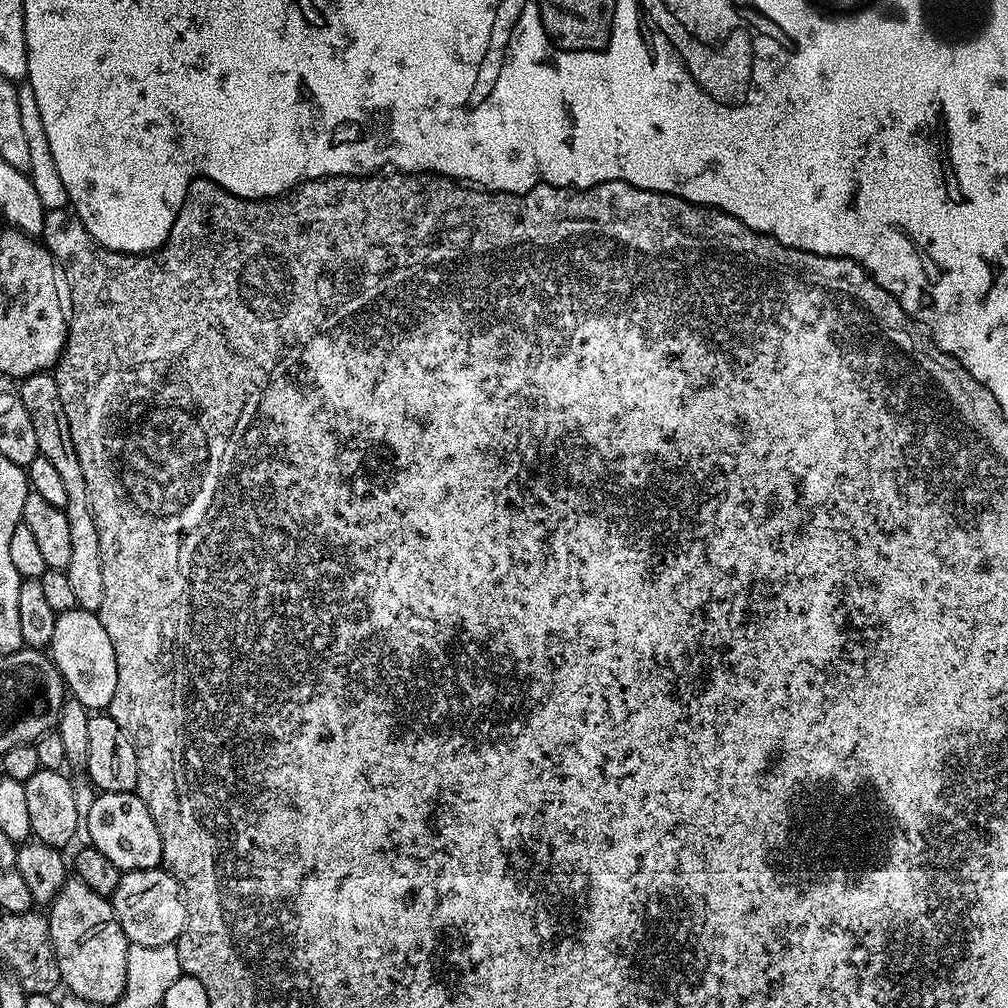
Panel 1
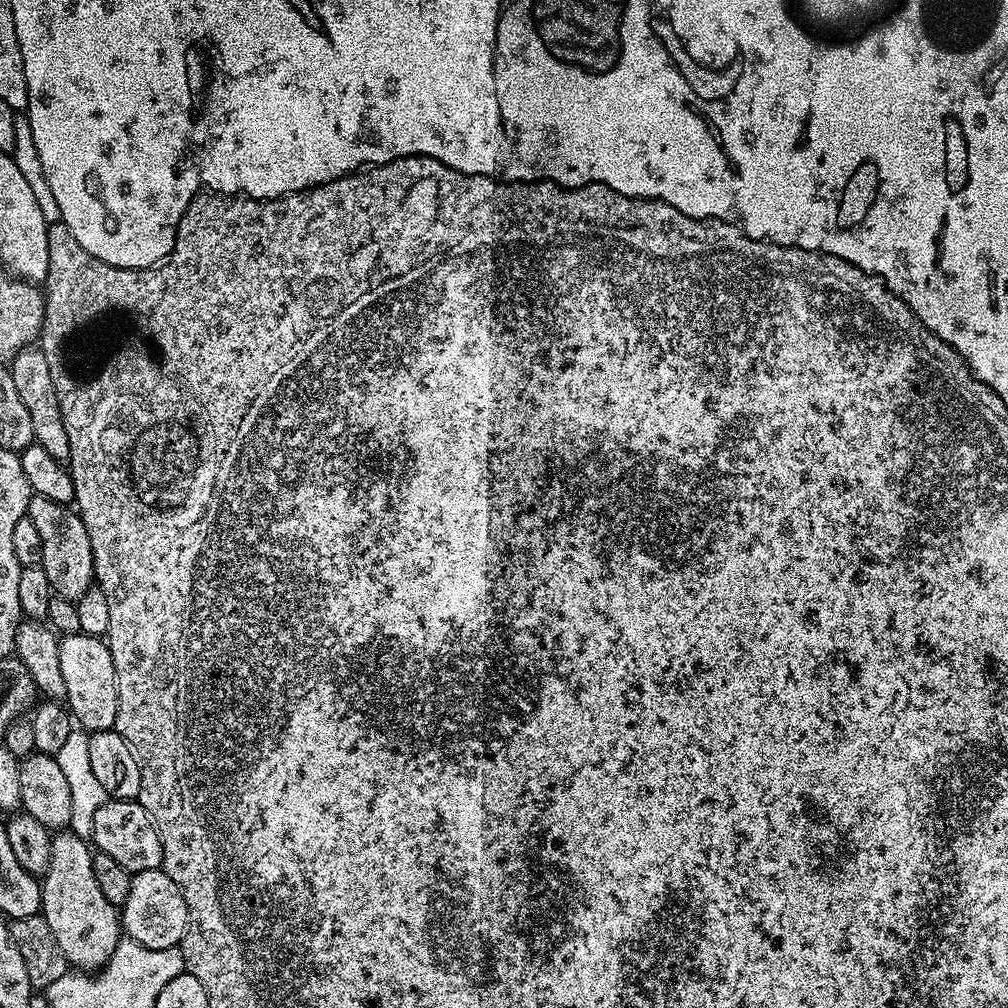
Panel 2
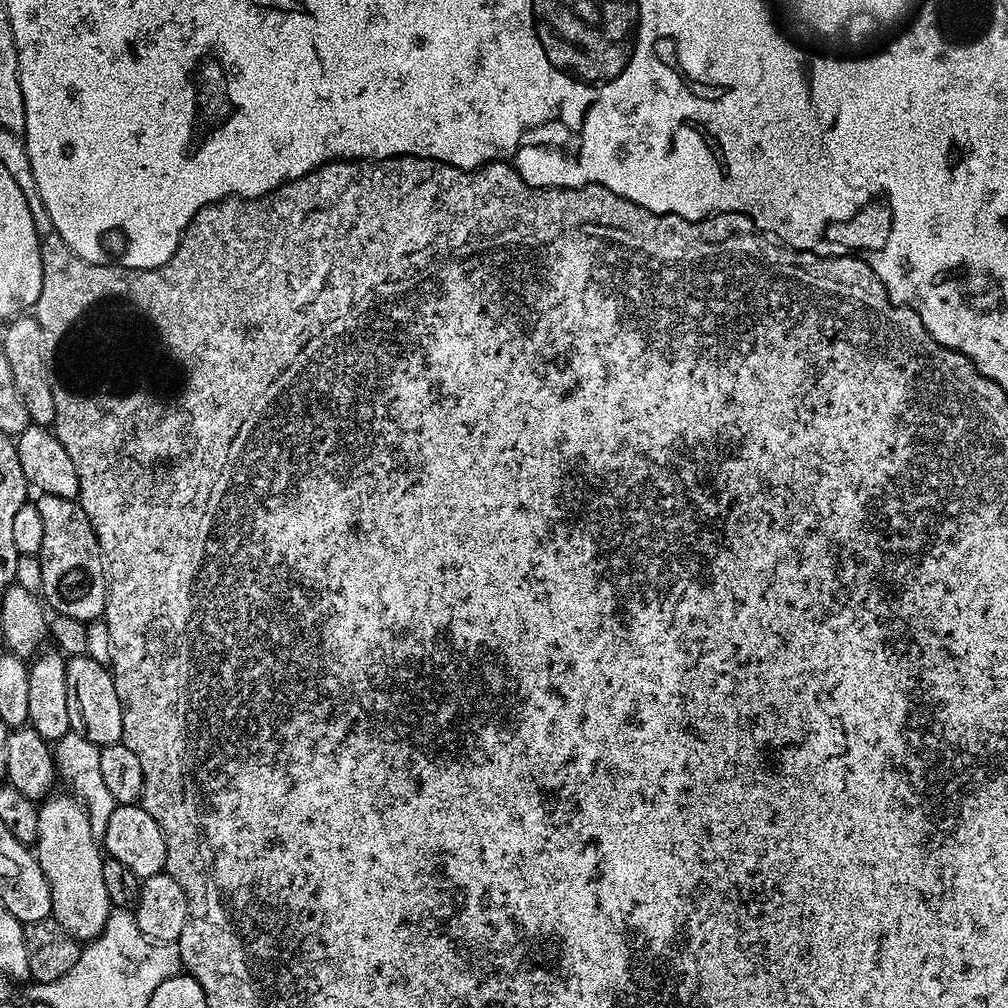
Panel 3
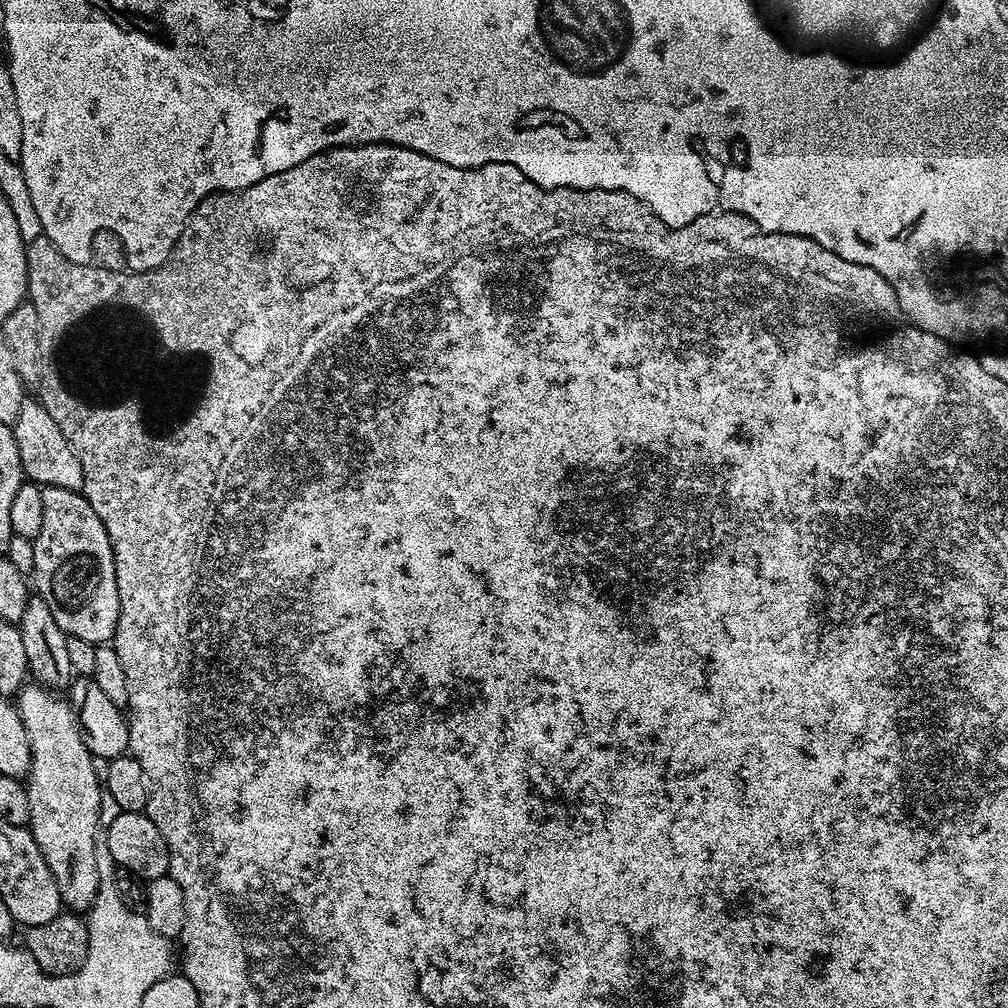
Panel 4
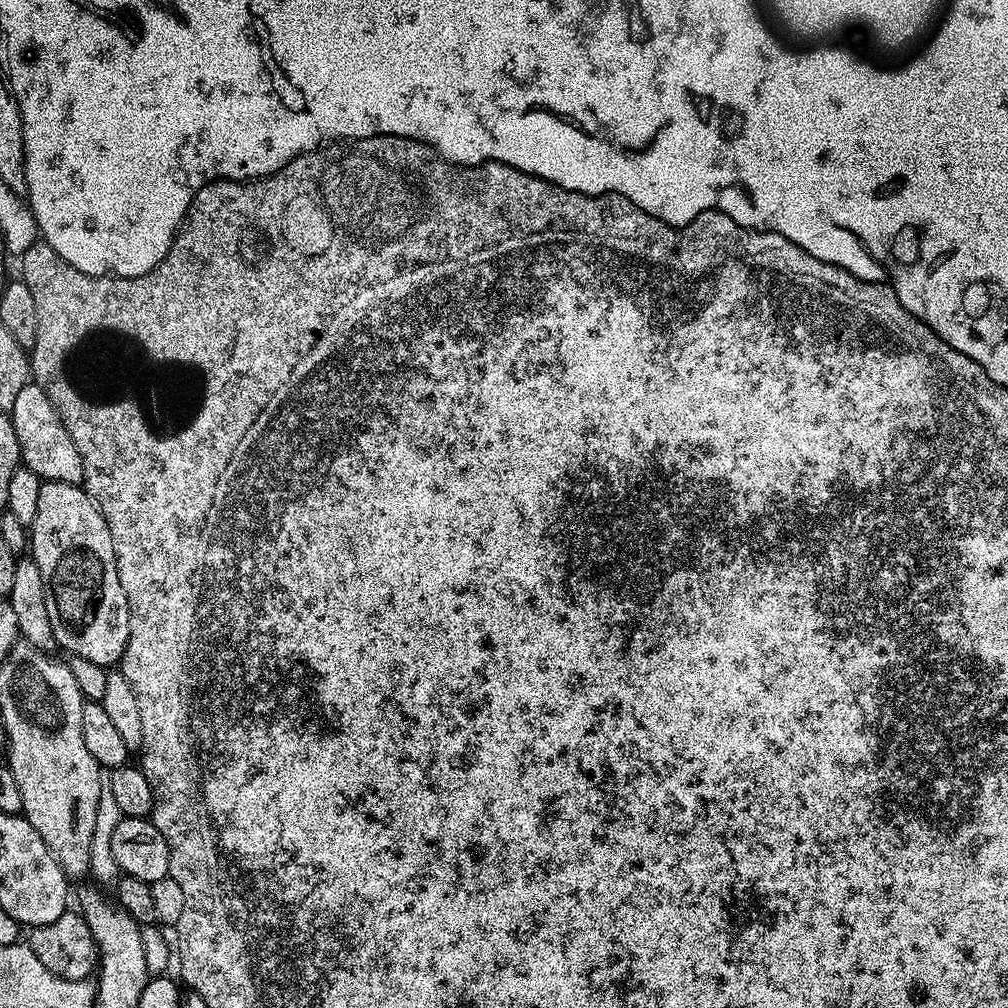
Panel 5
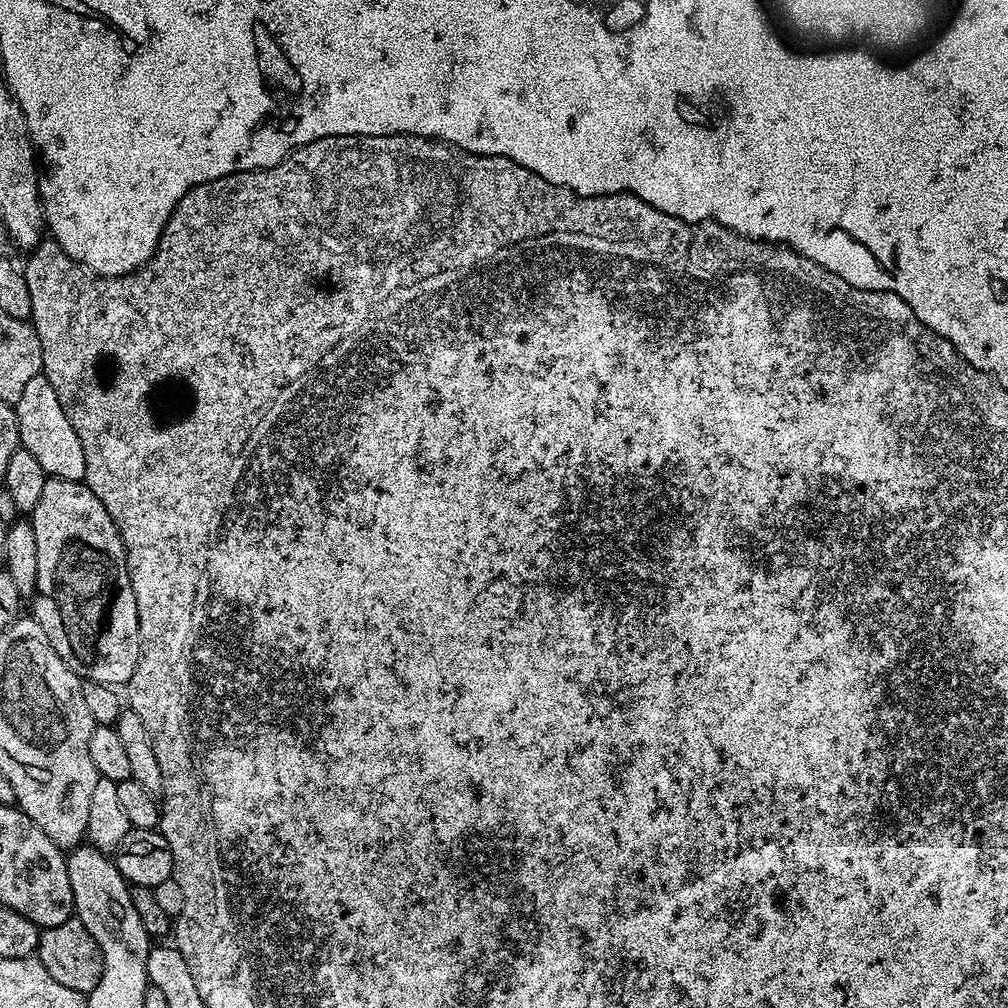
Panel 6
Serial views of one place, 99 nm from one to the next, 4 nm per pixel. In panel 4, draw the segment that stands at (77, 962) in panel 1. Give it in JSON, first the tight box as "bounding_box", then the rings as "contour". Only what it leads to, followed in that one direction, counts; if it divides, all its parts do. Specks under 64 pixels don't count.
{"bounding_box":[14,682,102,914],"contour":[[[28,682],[20,689],[14,703],[20,712],[32,747],[32,769],[26,777],[30,794],[30,822],[27,827],[34,842],[38,842],[38,850],[42,850],[42,858],[46,858],[46,866],[50,866],[50,874],[54,874],[54,882],[58,882],[61,905],[73,914],[84,914],[87,908],[89,911],[96,903],[100,881],[98,858],[94,858],[94,834],[98,834],[100,825],[98,814],[102,782],[94,774],[93,757],[82,742],[82,734],[76,725],[72,706],[63,695],[44,687],[43,684]]]}

